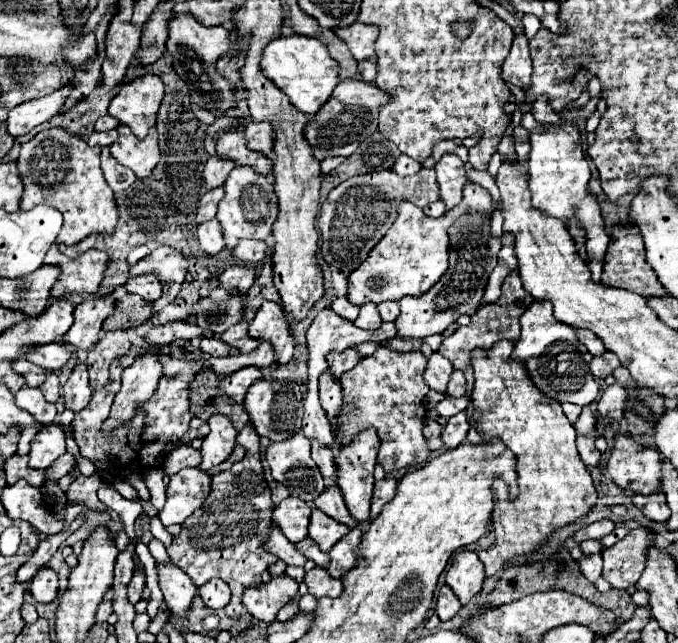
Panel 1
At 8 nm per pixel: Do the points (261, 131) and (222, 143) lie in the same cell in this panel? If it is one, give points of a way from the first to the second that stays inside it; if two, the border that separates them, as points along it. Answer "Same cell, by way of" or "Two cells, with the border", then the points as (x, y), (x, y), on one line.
Two cells, with the border (247, 122), (245, 128), (247, 148), (257, 151), (258, 153), (264, 154), (265, 156), (271, 157)

